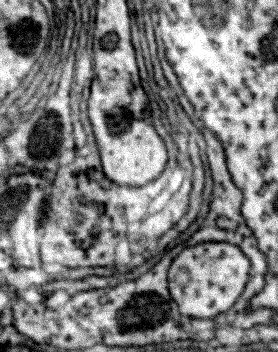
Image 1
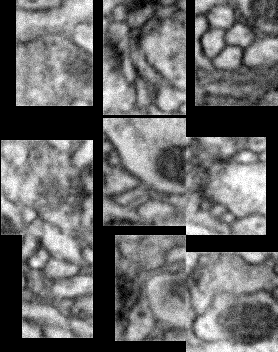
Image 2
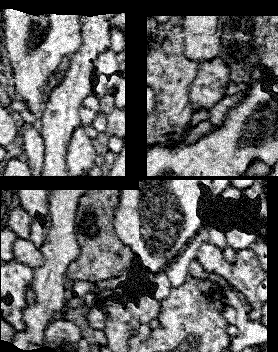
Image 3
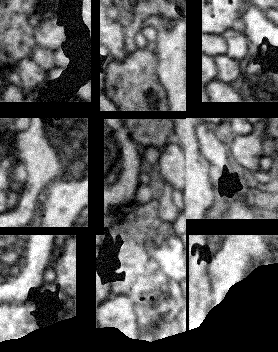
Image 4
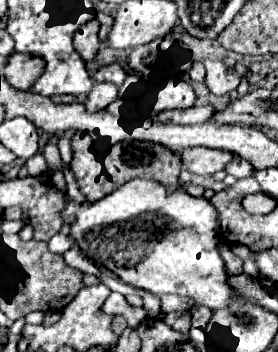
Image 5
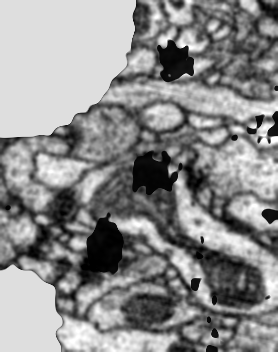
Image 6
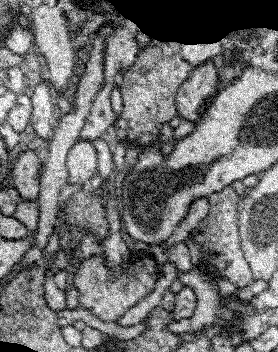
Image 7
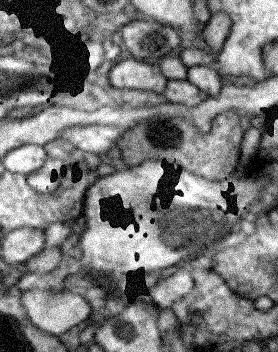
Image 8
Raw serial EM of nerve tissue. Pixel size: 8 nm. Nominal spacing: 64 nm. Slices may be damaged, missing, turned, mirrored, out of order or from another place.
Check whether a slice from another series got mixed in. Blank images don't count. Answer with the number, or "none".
1

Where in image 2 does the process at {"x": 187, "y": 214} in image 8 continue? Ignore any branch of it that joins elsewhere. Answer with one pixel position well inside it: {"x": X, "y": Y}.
{"x": 161, "y": 139}

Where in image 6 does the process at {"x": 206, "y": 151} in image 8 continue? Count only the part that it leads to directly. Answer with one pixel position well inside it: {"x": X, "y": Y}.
{"x": 102, "y": 135}

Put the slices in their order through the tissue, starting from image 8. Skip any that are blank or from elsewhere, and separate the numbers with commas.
8, 5, 3, 4, 6, 7, 2

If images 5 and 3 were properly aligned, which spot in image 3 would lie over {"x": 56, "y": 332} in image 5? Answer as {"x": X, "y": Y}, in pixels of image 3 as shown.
{"x": 248, "y": 298}

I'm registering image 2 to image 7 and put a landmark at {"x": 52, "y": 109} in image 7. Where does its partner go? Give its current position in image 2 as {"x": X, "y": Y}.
{"x": 70, "y": 296}

